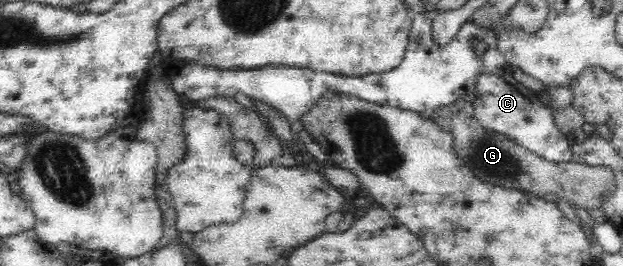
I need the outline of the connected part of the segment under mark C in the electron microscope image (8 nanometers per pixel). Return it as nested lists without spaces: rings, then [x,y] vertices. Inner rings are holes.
[[[510,73],[480,74],[472,92],[471,105],[474,116],[485,129],[503,134],[545,161],[553,163],[573,161],[572,141],[557,129],[552,111],[541,103],[538,93],[514,81]]]

